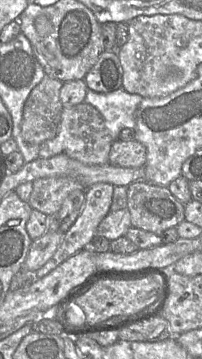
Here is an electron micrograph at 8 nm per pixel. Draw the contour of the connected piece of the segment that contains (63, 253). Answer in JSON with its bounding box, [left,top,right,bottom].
[36,183,114,278]

